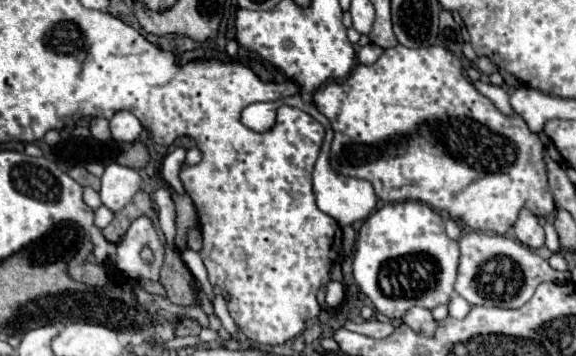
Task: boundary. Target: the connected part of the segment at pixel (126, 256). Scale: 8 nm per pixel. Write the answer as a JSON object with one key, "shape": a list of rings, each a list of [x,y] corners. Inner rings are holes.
{"shape":[[[141,215],[131,224],[123,239],[117,243],[115,267],[119,275],[131,277],[131,279],[145,277],[149,281],[159,281],[163,257],[165,257],[165,247],[157,237],[153,221],[147,215]],[[145,245],[151,245],[155,249],[155,265],[147,265],[141,259],[139,253]]]}

